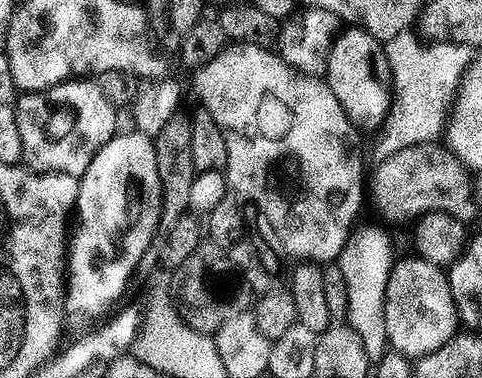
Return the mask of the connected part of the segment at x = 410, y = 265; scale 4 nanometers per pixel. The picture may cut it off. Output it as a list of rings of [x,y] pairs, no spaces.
[[[396,258],[391,266],[389,281],[385,285],[383,312],[390,350],[414,361],[448,343],[456,335],[461,320],[455,308],[447,271],[424,259],[410,258]]]

